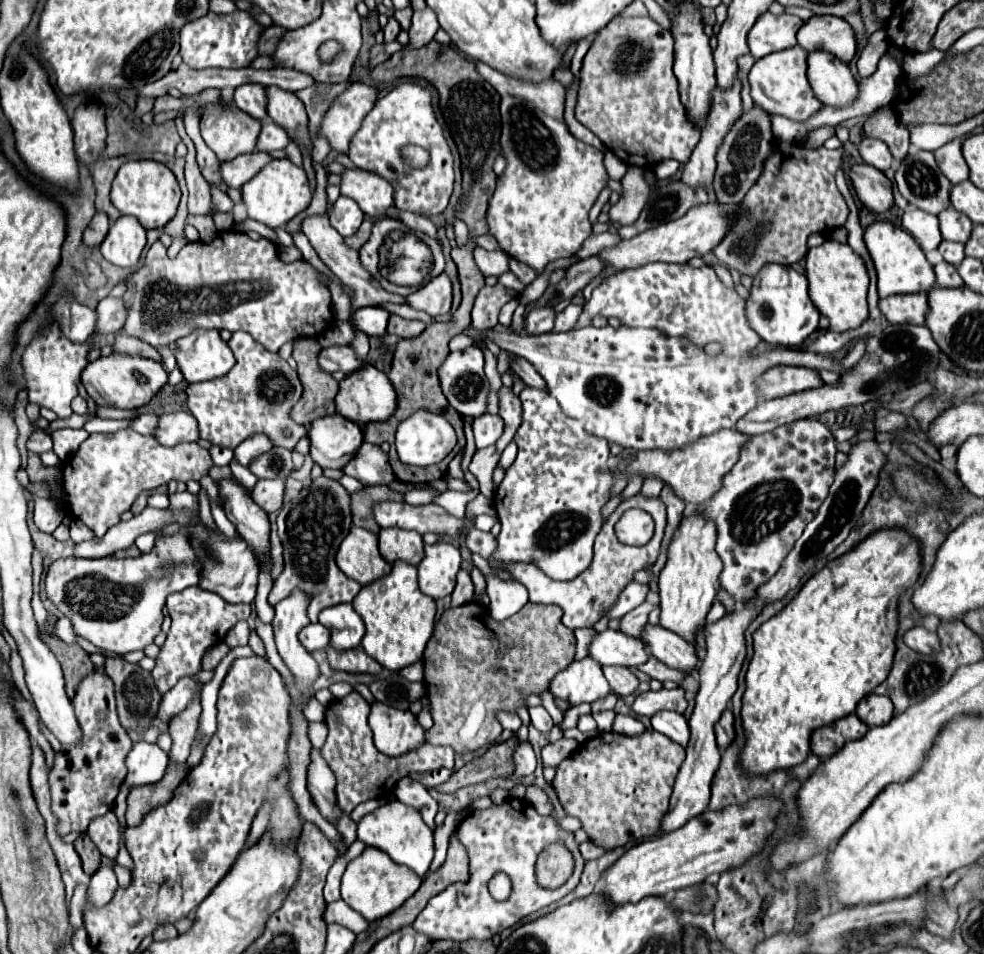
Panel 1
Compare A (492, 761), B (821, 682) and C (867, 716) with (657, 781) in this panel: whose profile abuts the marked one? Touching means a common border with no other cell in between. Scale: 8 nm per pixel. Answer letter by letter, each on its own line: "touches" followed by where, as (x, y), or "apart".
A: apart
B: apart
C: apart

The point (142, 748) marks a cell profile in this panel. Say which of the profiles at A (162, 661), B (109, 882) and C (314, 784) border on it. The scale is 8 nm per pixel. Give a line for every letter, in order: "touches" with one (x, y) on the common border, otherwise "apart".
A: apart
B: apart
C: apart

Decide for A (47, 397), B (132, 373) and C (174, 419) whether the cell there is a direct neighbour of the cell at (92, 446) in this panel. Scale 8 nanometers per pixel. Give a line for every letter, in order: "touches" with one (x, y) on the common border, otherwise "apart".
A: apart
B: apart
C: touches (171, 445)

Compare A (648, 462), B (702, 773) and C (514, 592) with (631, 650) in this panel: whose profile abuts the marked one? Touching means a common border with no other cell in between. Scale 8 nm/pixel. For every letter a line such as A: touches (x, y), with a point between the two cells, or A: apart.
A: apart
B: apart
C: apart

